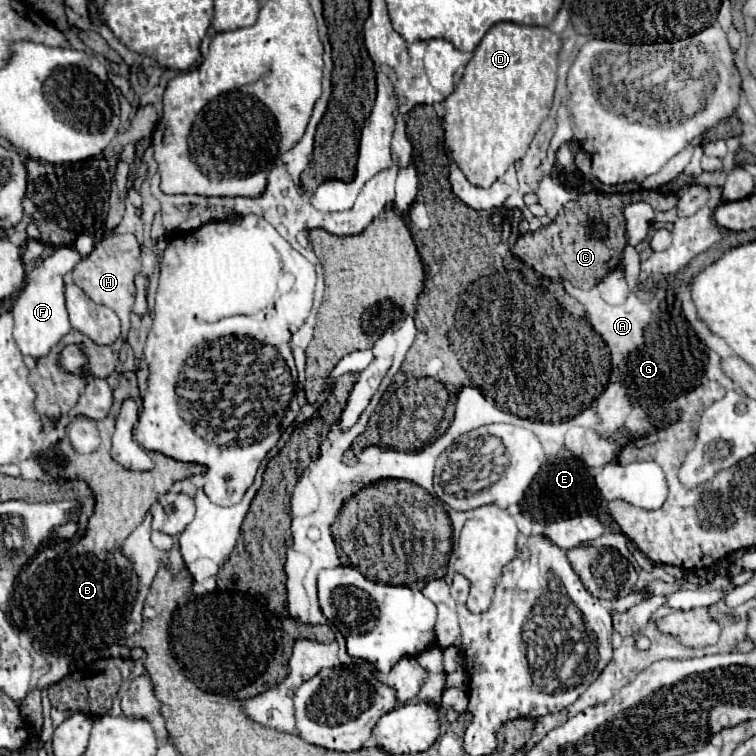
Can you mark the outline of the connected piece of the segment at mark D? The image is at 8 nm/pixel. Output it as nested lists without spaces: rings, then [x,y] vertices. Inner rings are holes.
[[[497,23],[485,33],[481,43],[473,51],[473,57],[467,63],[455,91],[443,101],[445,115],[441,125],[445,131],[445,147],[449,149],[451,159],[457,163],[469,183],[483,189],[491,187],[499,177],[503,177],[507,167],[511,167],[517,159],[525,155],[539,125],[547,119],[551,111],[559,49],[561,39],[547,27]]]

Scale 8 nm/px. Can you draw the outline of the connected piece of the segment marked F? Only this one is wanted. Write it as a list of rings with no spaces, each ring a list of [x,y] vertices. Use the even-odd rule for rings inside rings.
[[[57,247],[53,255],[43,259],[39,267],[29,273],[29,285],[25,291],[15,299],[11,313],[15,317],[15,343],[23,355],[31,355],[33,359],[45,357],[59,341],[71,331],[67,309],[65,309],[65,283],[63,275],[71,271],[77,263],[75,257],[81,257],[71,247]]]

